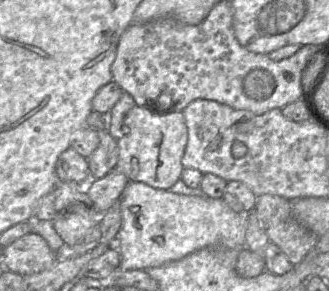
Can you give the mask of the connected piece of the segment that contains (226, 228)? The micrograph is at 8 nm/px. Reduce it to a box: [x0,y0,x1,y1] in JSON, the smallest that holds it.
[111,181,248,271]

